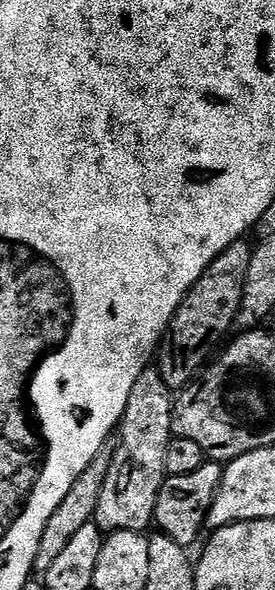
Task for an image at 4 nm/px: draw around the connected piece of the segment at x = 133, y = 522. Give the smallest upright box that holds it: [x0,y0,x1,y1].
[94,370,174,533]

